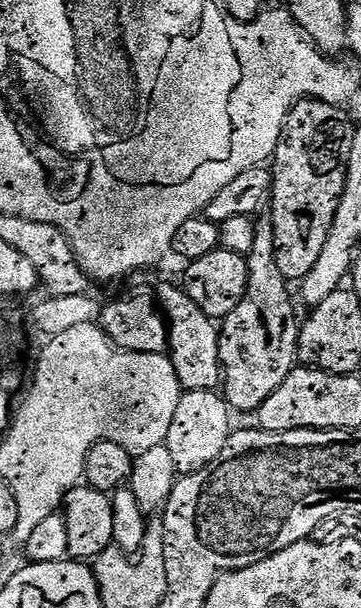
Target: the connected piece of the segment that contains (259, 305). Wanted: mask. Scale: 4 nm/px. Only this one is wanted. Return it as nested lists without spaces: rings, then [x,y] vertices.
[[[259,230],[248,252],[250,264],[249,285],[244,301],[236,307],[220,327],[222,344],[222,365],[224,368],[224,387],[227,387],[228,402],[235,412],[257,412],[295,370],[298,353],[298,332],[300,319],[294,316],[294,303],[290,300],[288,280],[280,273],[278,262],[274,256],[273,230]]]

